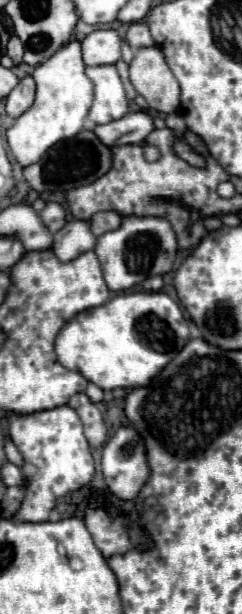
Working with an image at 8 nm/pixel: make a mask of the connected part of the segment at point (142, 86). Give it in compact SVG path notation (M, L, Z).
M140 48L130 62L130 82L134 90L146 98L152 110L172 114L178 110L178 80L168 68L160 48Z

